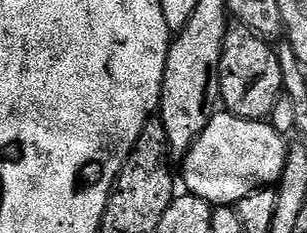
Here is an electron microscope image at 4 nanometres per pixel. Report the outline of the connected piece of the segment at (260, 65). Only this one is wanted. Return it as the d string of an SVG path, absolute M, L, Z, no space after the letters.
M232 22L225 33L219 66L219 98L230 114L242 119L263 121L270 116L273 105L284 94L281 61L275 47L253 29Z

